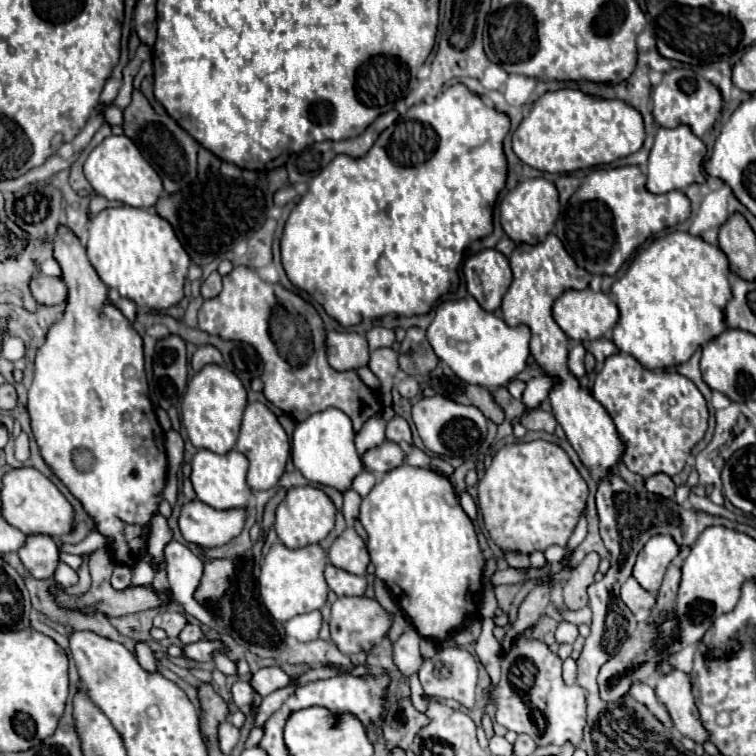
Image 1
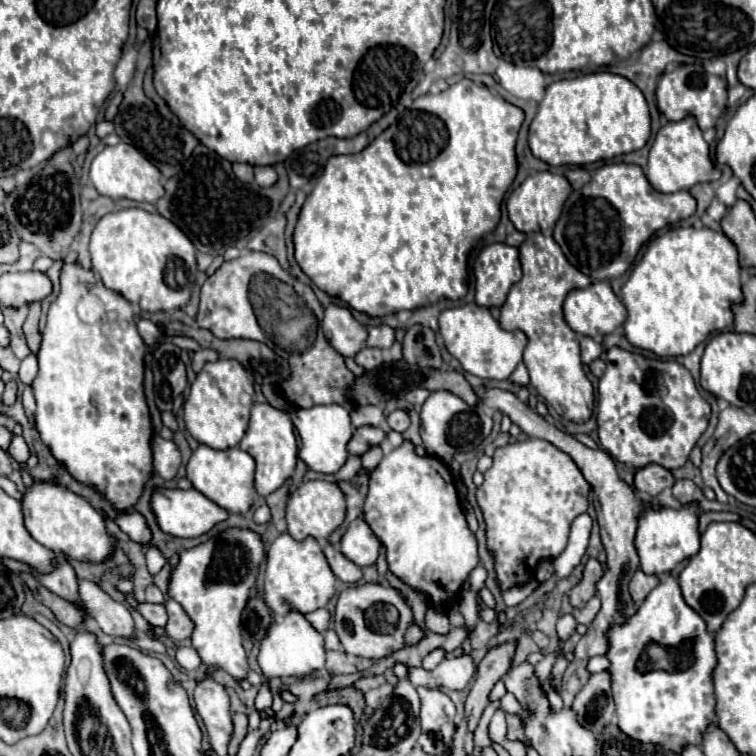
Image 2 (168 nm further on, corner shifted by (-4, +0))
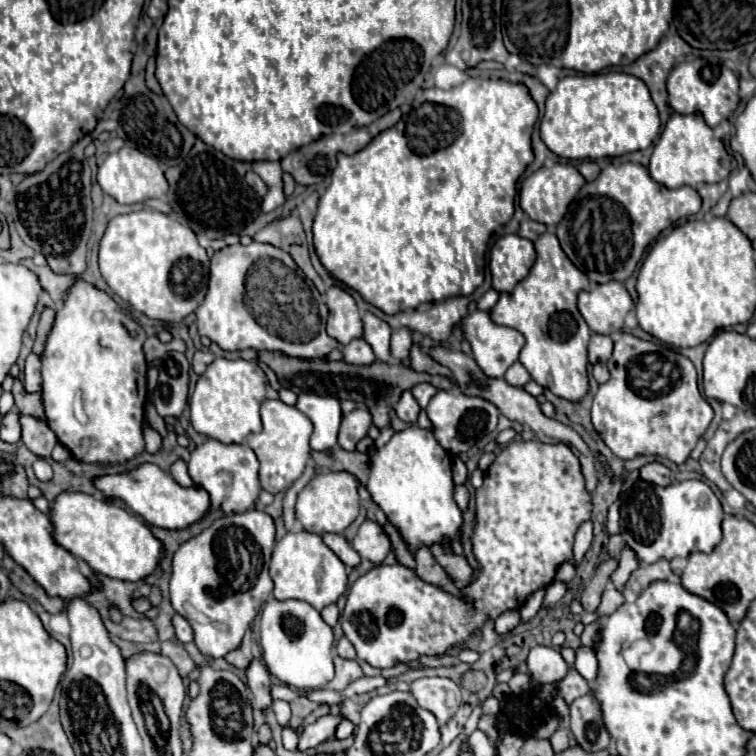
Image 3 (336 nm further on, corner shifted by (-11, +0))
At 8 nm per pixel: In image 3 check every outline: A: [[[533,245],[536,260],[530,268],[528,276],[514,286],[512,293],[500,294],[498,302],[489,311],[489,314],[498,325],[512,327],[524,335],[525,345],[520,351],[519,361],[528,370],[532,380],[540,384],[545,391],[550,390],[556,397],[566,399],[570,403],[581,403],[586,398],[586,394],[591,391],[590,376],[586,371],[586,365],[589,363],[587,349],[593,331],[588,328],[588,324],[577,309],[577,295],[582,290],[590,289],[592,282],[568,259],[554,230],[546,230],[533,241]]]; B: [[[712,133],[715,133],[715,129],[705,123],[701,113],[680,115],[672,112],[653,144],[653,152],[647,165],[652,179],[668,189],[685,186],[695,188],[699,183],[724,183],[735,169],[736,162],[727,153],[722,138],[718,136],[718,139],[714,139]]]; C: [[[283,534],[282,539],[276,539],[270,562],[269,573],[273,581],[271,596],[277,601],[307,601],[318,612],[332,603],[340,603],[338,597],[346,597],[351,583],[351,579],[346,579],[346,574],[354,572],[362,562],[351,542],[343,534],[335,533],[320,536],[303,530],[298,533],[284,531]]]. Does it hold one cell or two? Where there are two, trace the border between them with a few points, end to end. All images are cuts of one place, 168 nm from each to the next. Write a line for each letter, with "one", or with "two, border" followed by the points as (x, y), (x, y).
A: one
B: one
C: two, border (321, 536), (323, 542), (345, 566), (348, 572)

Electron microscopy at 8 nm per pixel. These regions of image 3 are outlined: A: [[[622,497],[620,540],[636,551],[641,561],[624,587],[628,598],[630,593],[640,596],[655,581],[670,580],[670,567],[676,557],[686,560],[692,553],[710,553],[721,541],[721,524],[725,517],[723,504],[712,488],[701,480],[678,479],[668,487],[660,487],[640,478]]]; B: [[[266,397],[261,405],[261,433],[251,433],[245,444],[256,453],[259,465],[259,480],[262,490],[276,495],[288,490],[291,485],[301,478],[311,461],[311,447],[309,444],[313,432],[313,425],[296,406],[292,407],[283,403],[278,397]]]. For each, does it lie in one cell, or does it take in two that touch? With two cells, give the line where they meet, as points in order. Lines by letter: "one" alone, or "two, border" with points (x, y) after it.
A: two, border (641, 562), (650, 563), (660, 558), (666, 558), (672, 563)
B: one

